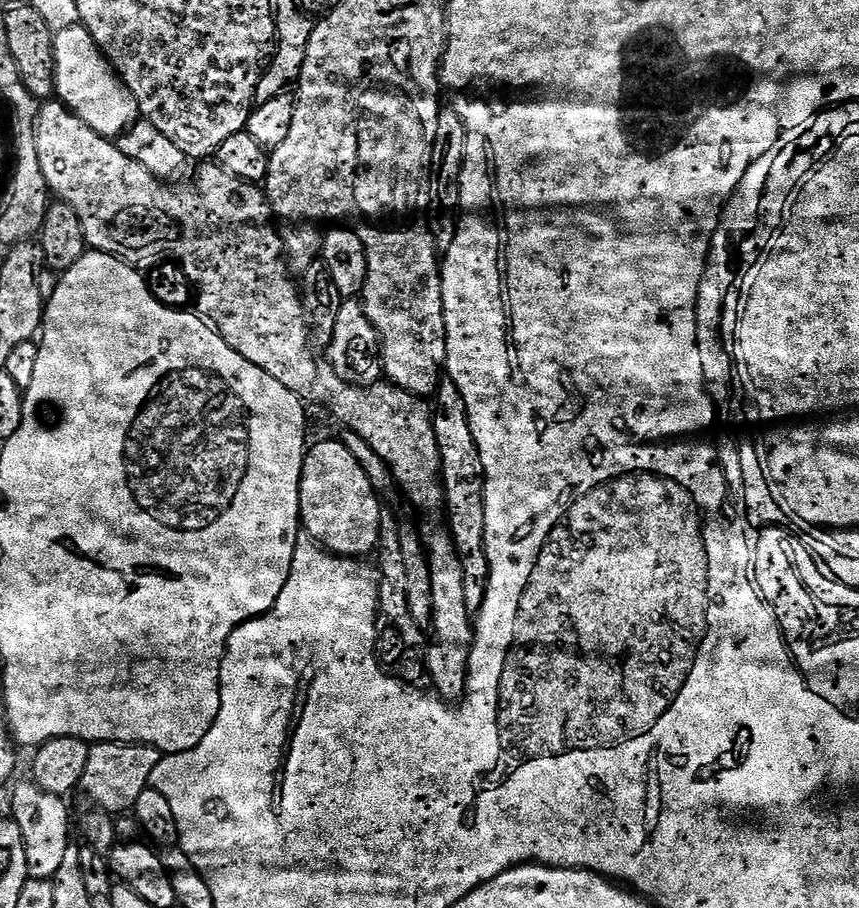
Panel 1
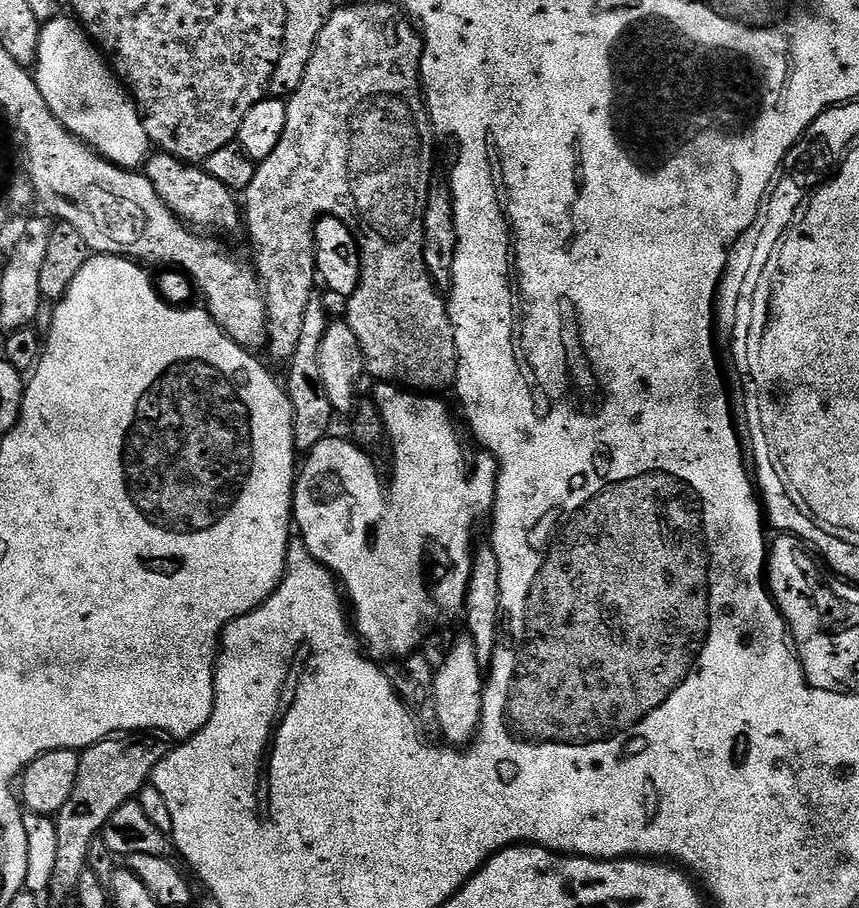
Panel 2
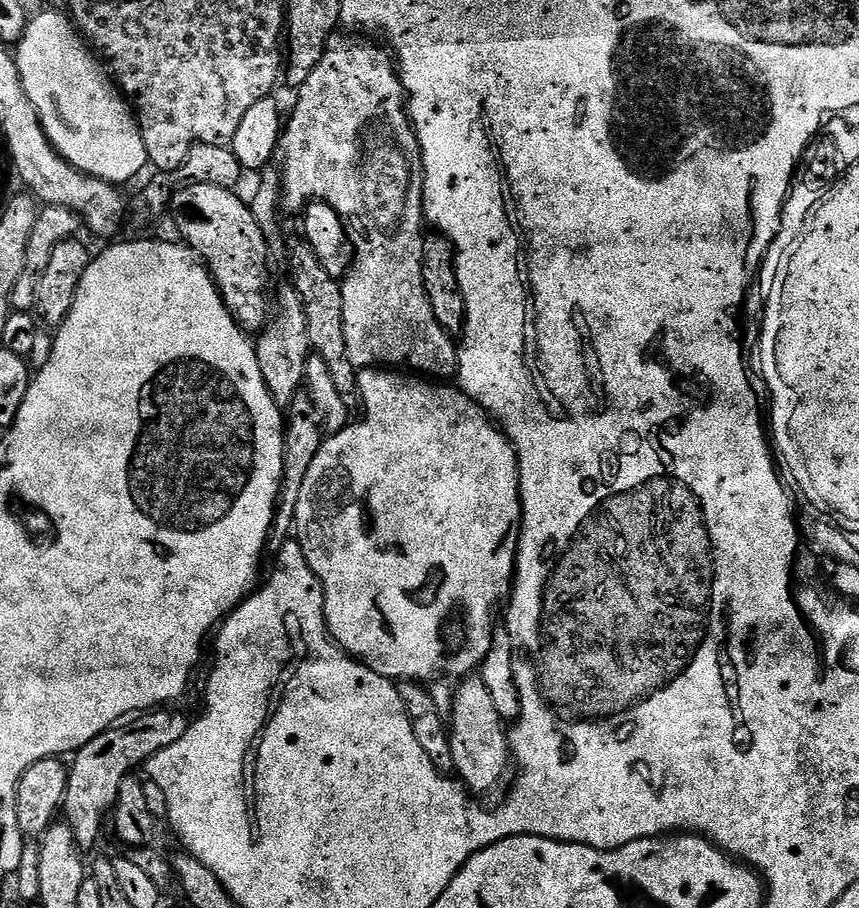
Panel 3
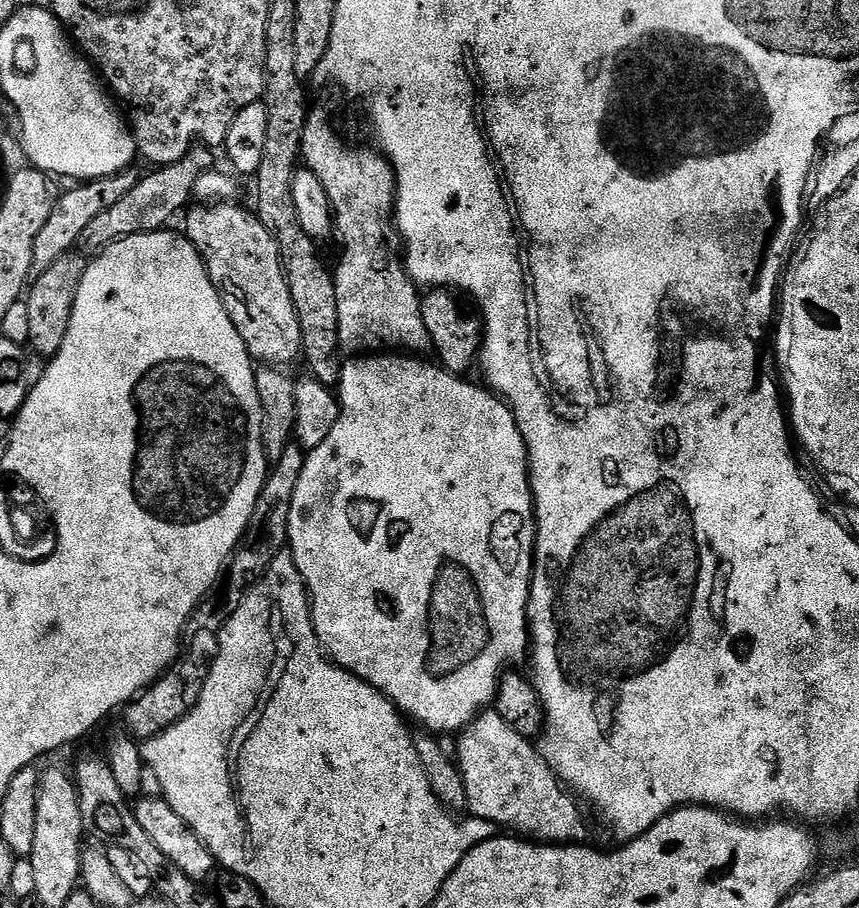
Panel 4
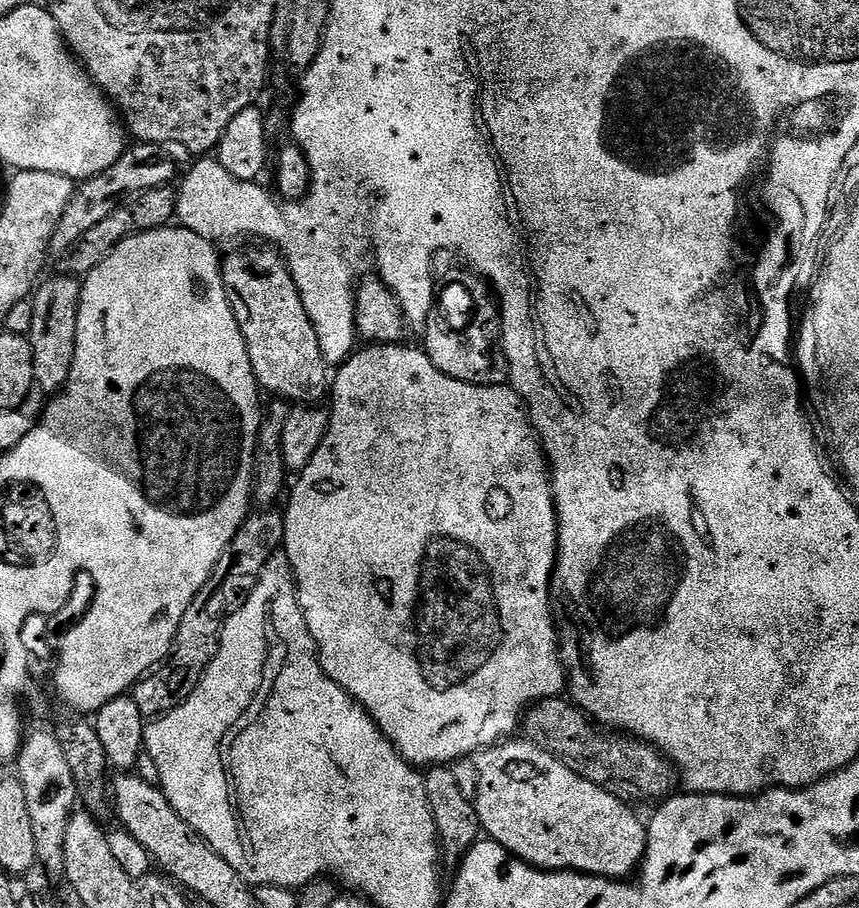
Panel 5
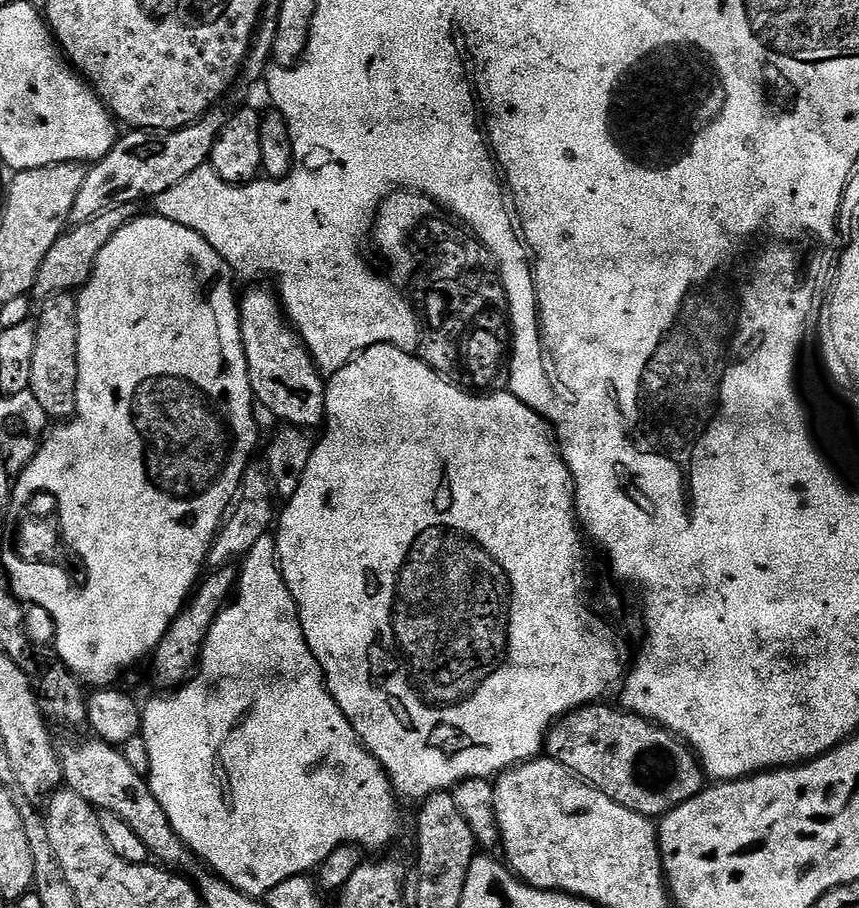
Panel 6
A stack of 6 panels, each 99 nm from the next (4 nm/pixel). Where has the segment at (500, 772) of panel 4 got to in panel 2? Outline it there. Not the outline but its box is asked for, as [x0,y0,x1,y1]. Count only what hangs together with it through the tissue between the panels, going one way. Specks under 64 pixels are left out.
[430,634,486,746]

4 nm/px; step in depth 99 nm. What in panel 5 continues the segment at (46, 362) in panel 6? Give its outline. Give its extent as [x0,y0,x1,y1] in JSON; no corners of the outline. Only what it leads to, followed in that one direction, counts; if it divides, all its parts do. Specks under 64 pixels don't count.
[27,274,82,394]

